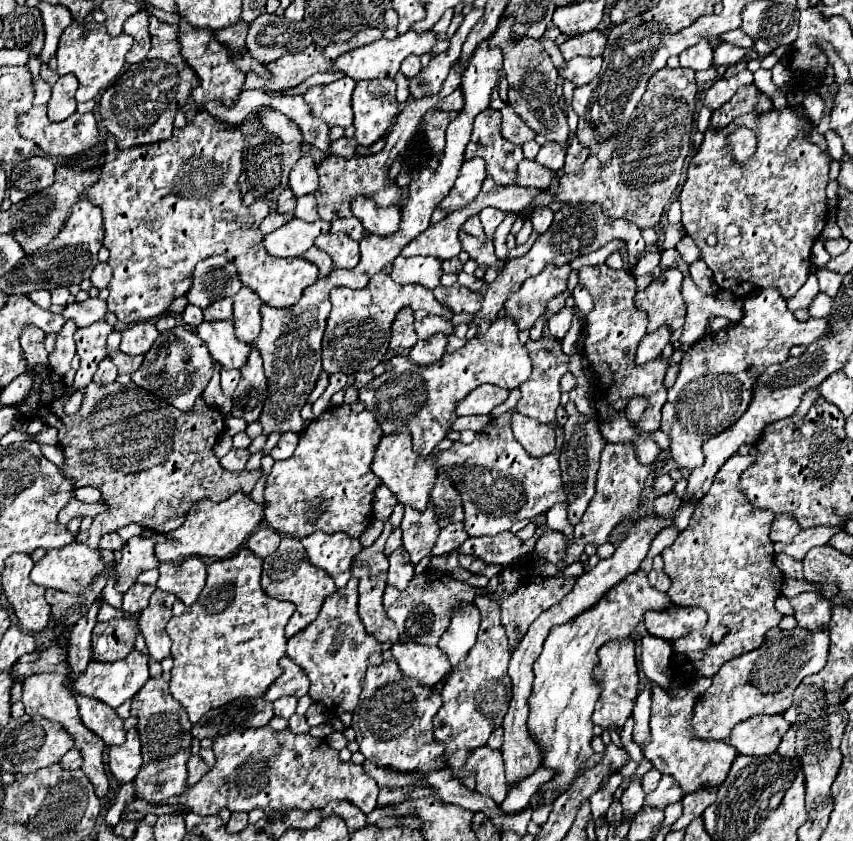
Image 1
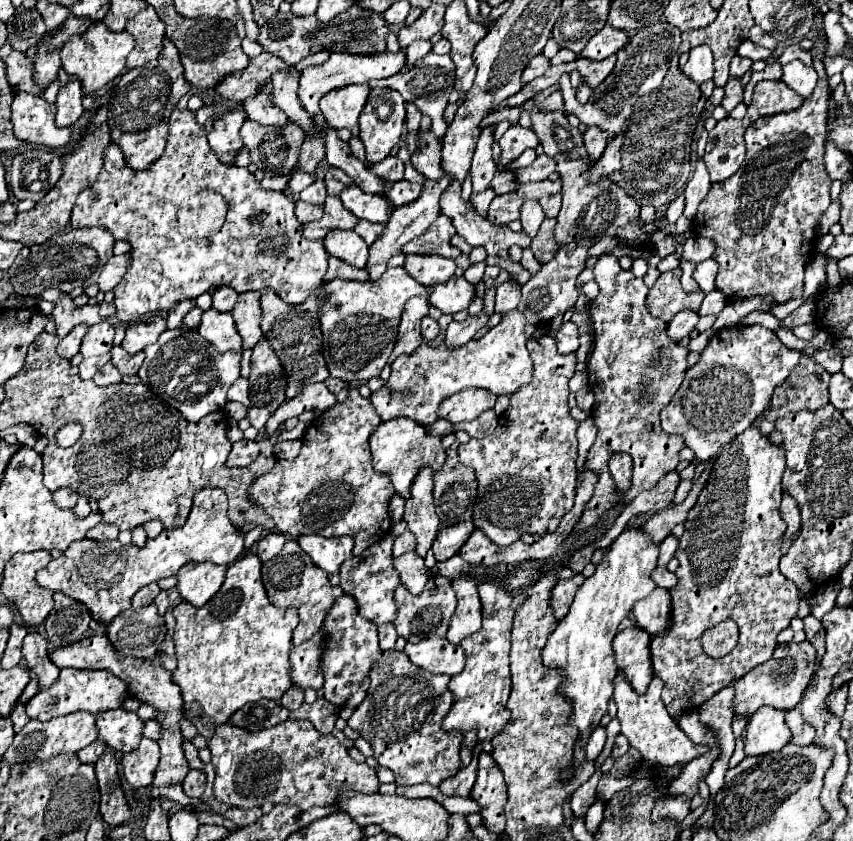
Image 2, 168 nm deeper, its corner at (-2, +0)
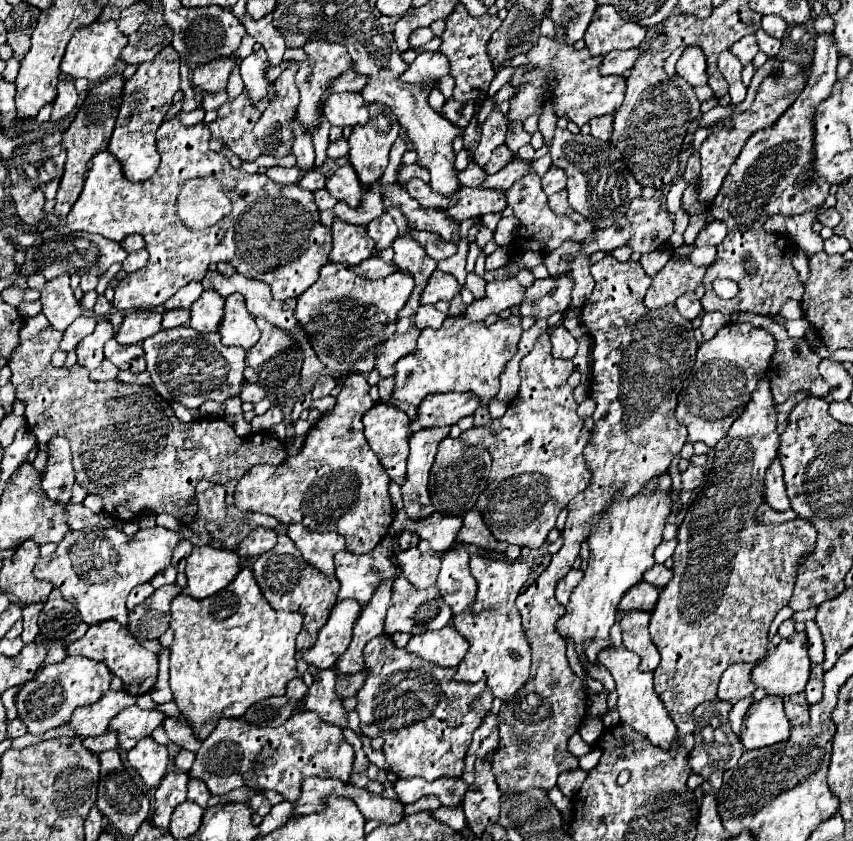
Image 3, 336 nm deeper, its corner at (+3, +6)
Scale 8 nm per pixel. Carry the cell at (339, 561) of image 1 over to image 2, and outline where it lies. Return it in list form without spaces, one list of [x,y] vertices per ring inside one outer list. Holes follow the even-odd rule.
[[[299,536],[299,546],[311,556],[313,564],[329,572],[329,582],[333,586],[339,586],[339,566],[351,558],[353,538],[341,536],[341,538],[323,538],[323,536]]]

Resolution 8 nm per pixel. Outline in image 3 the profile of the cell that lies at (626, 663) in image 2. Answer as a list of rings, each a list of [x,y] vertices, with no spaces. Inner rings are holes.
[[[634,610],[634,612],[624,614],[624,618],[620,622],[624,646],[642,658],[642,662],[640,662],[642,672],[648,672],[648,670],[652,672],[660,664],[660,654],[648,634],[650,616],[652,614],[648,610]]]

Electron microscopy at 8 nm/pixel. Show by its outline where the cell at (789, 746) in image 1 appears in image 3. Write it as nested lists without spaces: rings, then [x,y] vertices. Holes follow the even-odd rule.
[[[784,700],[784,710],[786,710],[786,716],[788,716],[792,726],[802,726],[802,724],[806,724],[810,720],[806,704],[802,706],[802,704],[794,704],[790,700]]]

